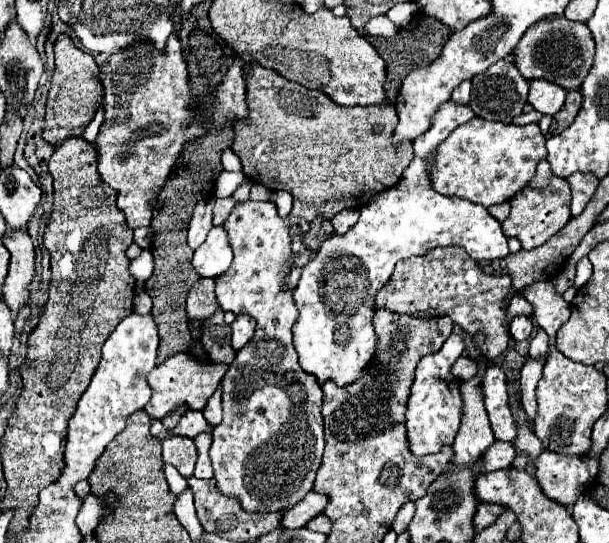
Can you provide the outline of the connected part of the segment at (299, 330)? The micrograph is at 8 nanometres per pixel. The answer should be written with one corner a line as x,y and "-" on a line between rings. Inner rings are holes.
444,102
438,114
434,114
430,130
414,140
414,160
402,180
366,204
350,232
344,236
332,234
324,240
318,260
310,260
304,266
294,290
294,302
300,310
300,318
294,324
294,346
300,354
302,370
312,374
320,386
326,380
334,380
340,388
346,388
372,366
378,344
372,326
374,298
390,280
398,260
426,254
436,246
460,246
474,260
496,260
510,254
500,222
484,206
436,194
430,186
428,162
434,158
434,146
444,142
456,126
472,118
474,112
468,104

